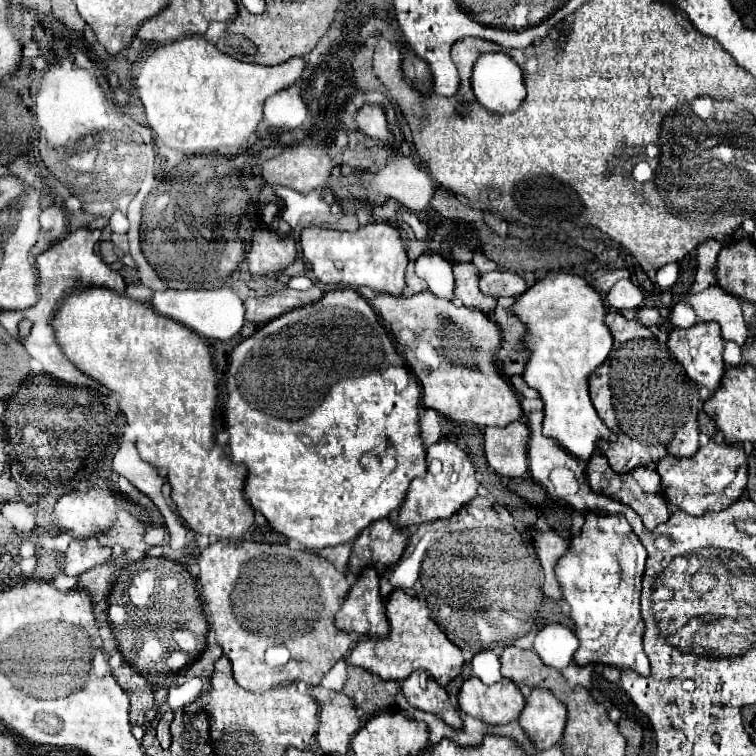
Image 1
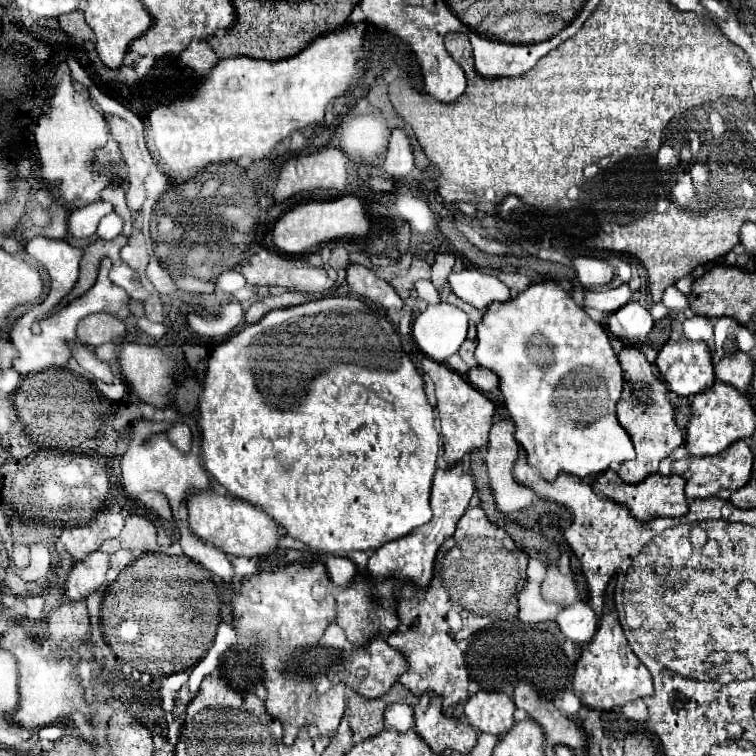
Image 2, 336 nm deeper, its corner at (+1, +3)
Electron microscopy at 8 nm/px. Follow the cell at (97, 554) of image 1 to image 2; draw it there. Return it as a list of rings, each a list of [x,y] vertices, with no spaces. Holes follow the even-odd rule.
[[[94,551],[86,559],[76,561],[66,581],[68,597],[76,601],[98,589],[106,581],[108,563],[110,563],[110,555],[102,551]]]

